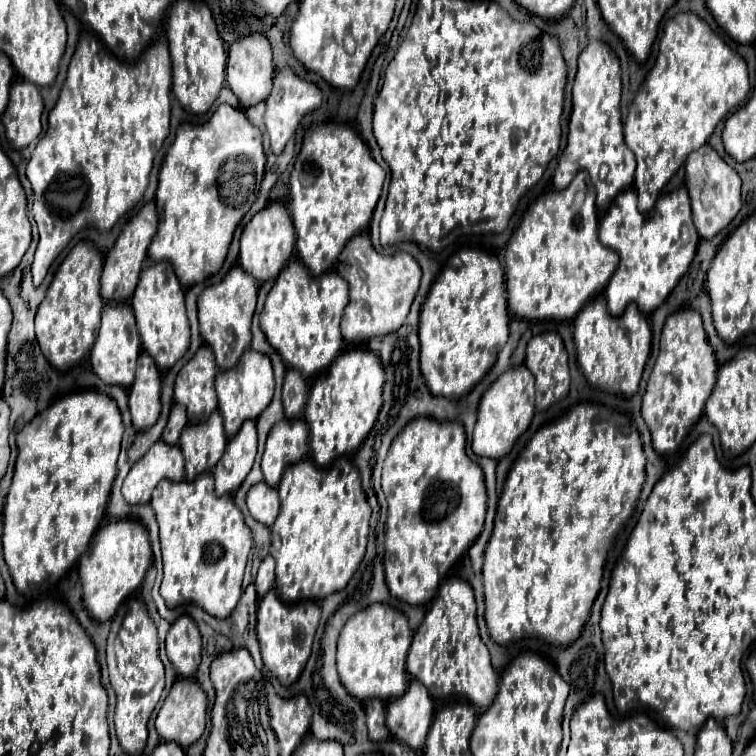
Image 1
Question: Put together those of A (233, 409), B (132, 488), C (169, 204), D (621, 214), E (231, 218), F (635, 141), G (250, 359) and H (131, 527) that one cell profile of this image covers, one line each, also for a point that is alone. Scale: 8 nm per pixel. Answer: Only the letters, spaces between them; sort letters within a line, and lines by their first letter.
A G
B
C E
D
F
H

